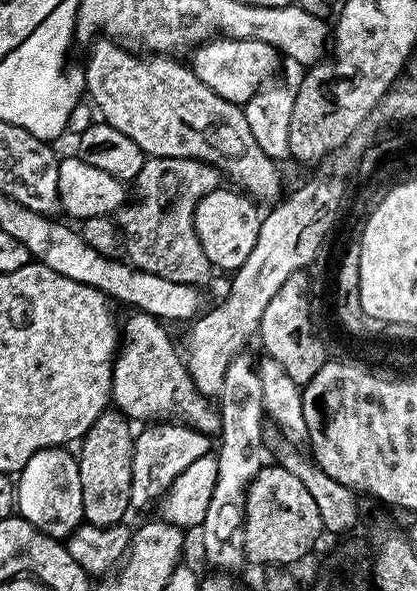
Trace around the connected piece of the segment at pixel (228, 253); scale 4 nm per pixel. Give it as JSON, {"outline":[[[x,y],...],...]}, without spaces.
{"outline":[[[219,188],[204,196],[200,204],[196,204],[194,213],[196,236],[208,260],[219,271],[220,269],[227,272],[238,270],[244,264],[244,260],[251,255],[252,248],[256,245],[256,238],[260,234],[263,215],[260,212],[258,214],[256,208],[258,206],[249,197],[238,194],[233,194],[226,188]]]}

